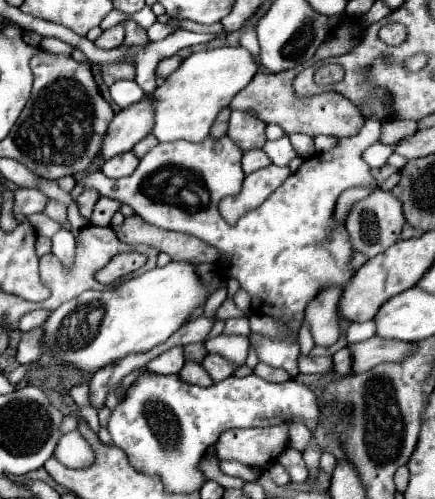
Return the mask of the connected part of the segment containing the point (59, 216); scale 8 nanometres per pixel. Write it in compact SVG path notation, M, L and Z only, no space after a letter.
M53 199L49 200L43 213L61 225L67 221L67 208Z

